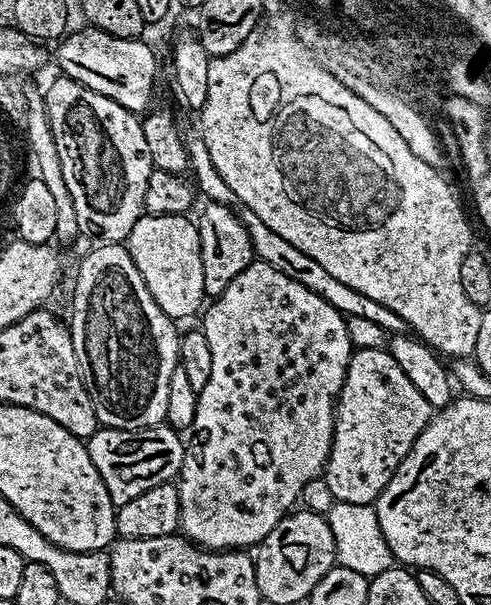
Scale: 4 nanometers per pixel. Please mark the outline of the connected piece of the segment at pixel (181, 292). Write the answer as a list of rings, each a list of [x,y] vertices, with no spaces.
[[[174,213],[144,215],[133,223],[133,231],[125,242],[137,271],[141,271],[141,279],[145,279],[145,287],[149,287],[161,311],[172,319],[191,317],[195,312],[198,314],[205,301],[199,227],[189,218]]]

